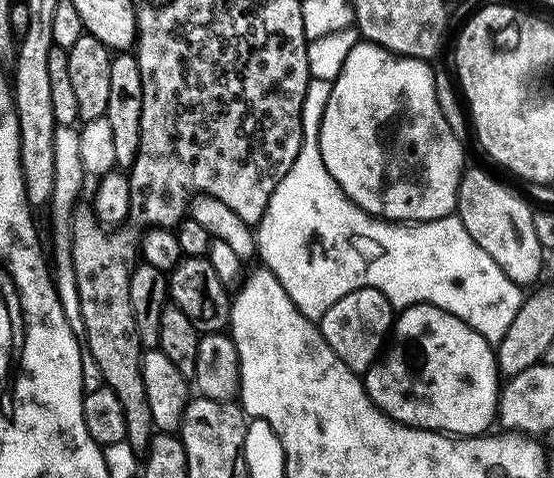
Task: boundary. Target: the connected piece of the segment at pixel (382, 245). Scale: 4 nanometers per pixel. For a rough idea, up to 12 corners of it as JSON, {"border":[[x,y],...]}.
{"border":[[301,142],[255,232],[316,322],[376,288],[497,342],[525,299],[458,215],[371,216]]}

